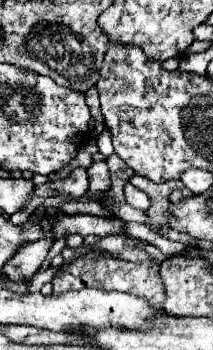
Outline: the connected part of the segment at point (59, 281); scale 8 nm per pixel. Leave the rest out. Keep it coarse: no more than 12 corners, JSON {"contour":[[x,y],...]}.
{"contour":[[101,248],[65,260],[54,294],[121,290],[165,302],[159,264],[125,262]]}

